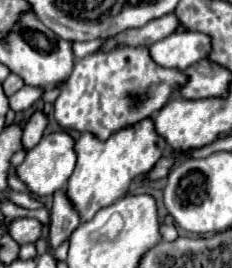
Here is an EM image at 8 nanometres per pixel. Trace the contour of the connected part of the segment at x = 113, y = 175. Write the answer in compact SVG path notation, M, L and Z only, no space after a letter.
M142 120L142 124L126 128L126 132L116 132L106 142L94 140L94 136L88 132L82 134L74 144L78 162L66 184L66 196L78 212L80 222L88 222L100 208L110 206L112 202L126 196L130 182L136 176L150 172L152 166L162 158L164 150L166 142L154 132L152 120Z

